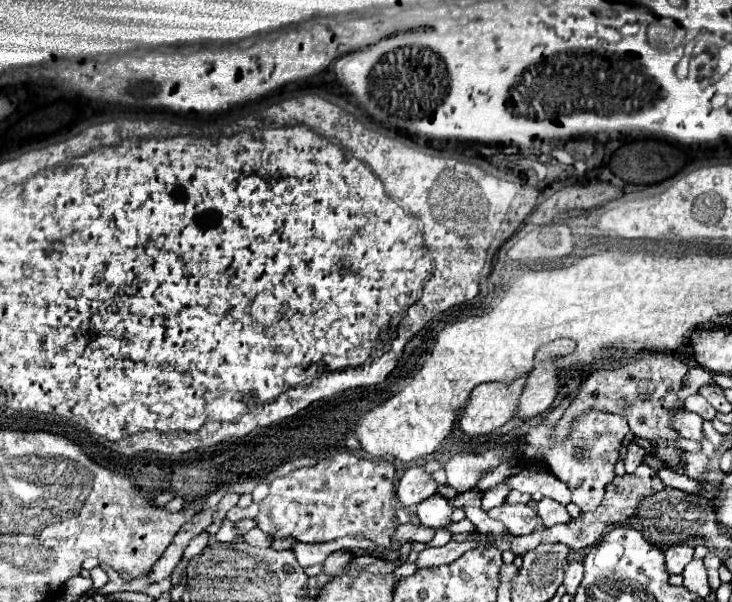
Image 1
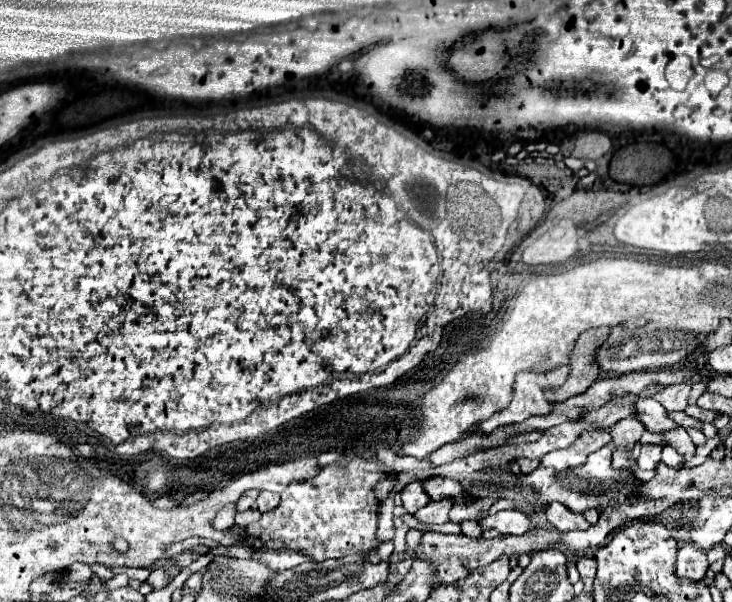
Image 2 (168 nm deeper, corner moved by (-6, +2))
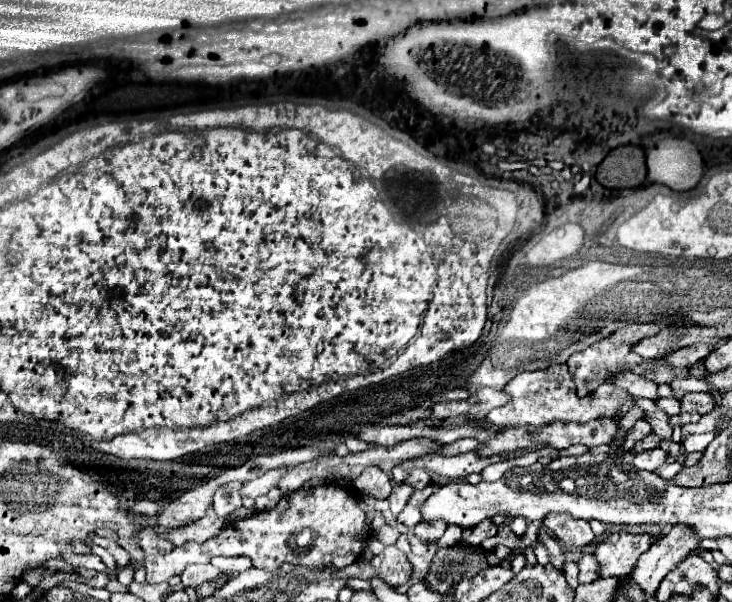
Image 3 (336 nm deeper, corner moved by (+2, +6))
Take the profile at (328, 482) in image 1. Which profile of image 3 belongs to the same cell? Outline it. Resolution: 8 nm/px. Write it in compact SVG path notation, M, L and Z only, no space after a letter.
M319 485L313 487L311 493L299 489L289 497L283 495L281 501L269 511L257 511L251 517L227 523L217 537L202 544L190 541L181 547L173 547L173 551L165 555L145 555L145 581L151 585L163 583L173 575L181 575L189 564L209 563L214 556L243 555L251 559L253 567L265 571L277 571L283 563L303 565L309 569L323 569L327 565L343 569L363 555L369 539L371 525L367 523L355 495L337 485Z

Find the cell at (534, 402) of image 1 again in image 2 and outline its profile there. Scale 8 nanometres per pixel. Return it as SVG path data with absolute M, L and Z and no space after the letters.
M599 327L599 329L589 329L585 331L575 342L573 353L570 355L570 373L567 375L567 381L557 387L557 389L549 389L545 393L545 397L551 403L557 401L565 401L573 395L583 393L599 375L599 367L595 365L595 349L599 345L603 345L603 341L607 339L609 329L607 327Z

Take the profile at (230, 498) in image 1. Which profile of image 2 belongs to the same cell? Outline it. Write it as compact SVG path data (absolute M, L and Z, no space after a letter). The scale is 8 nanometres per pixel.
M251 489L251 491L243 493L243 495L239 497L239 501L237 501L237 511L245 511L245 509L249 509L249 507L255 503L257 495L259 495L257 489Z

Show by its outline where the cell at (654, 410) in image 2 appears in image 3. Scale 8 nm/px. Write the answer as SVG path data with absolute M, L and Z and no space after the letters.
M551 365L551 367L539 369L539 371L519 373L517 377L513 377L507 383L505 391L511 397L511 401L505 407L497 407L487 415L487 421L493 425L543 427L543 425L551 425L555 421L585 423L595 417L615 417L617 413L625 415L633 407L633 397L629 393L613 387L611 383L601 385L597 389L597 393L593 393L591 397L579 397L565 365Z

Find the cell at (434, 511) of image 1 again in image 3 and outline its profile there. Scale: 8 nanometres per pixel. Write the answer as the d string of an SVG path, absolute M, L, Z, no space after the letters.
M415 491L415 493L411 495L411 499L407 501L405 509L399 513L397 521L403 523L405 527L415 527L417 523L421 523L421 505L423 505L425 497L429 497L427 493L425 493L425 495L423 495L423 493L425 493L425 491Z

